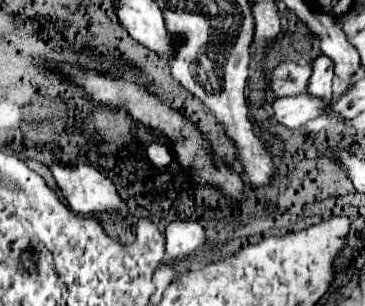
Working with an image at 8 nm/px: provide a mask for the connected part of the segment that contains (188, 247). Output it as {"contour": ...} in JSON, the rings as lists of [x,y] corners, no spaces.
{"contour":[[[173,222],[165,228],[167,252],[171,258],[189,258],[195,250],[205,246],[205,230],[197,222]]]}

